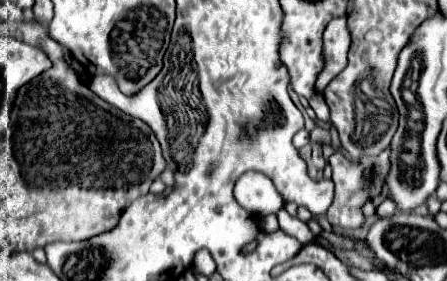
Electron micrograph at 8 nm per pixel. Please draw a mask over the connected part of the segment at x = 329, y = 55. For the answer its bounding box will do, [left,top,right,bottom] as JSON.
[315,17,351,93]

